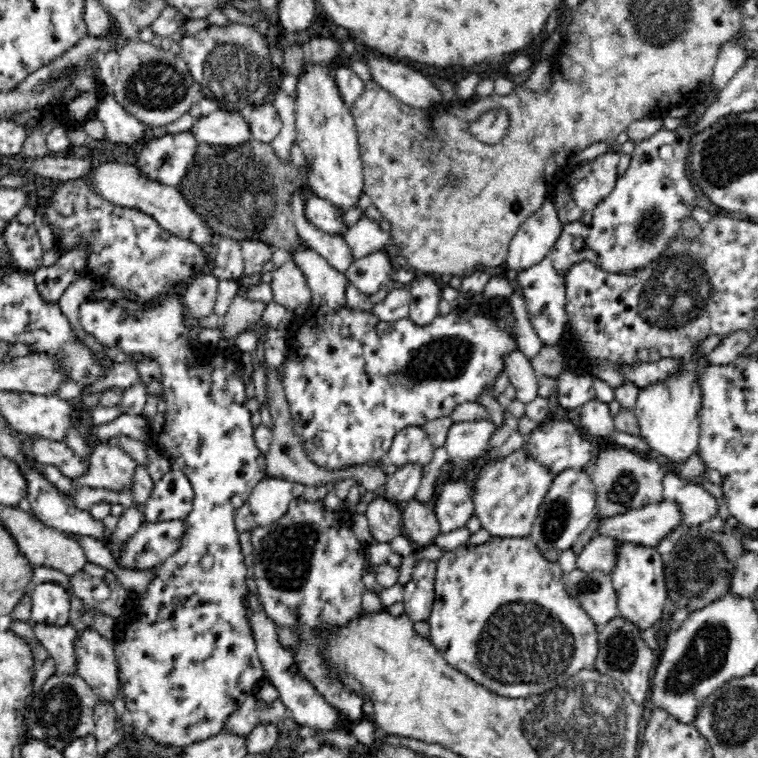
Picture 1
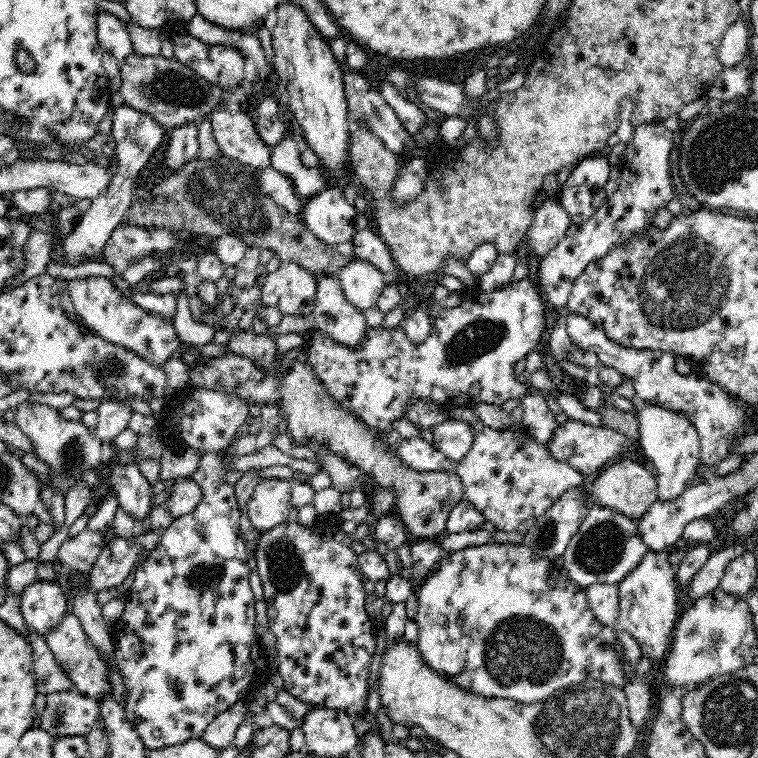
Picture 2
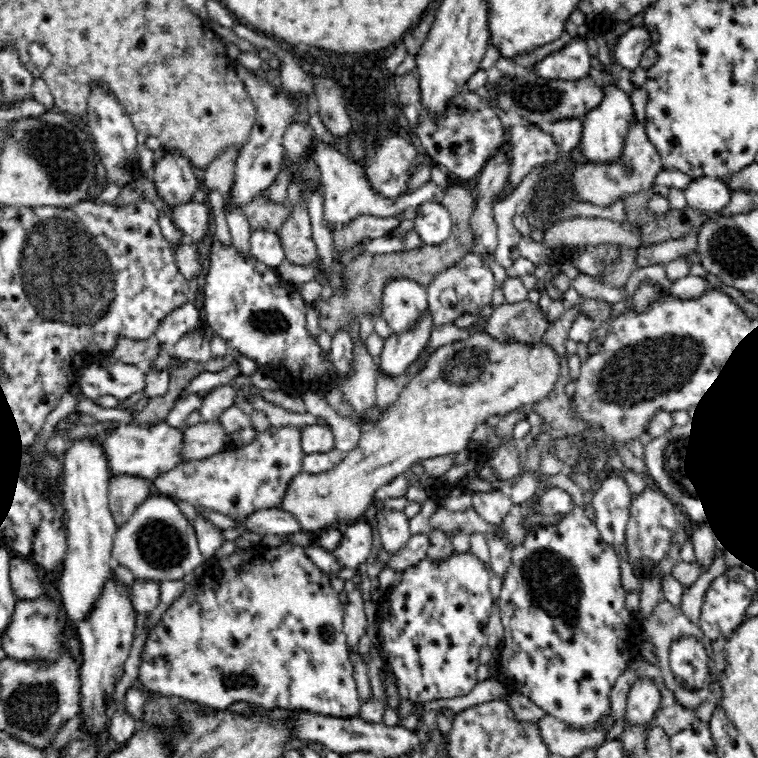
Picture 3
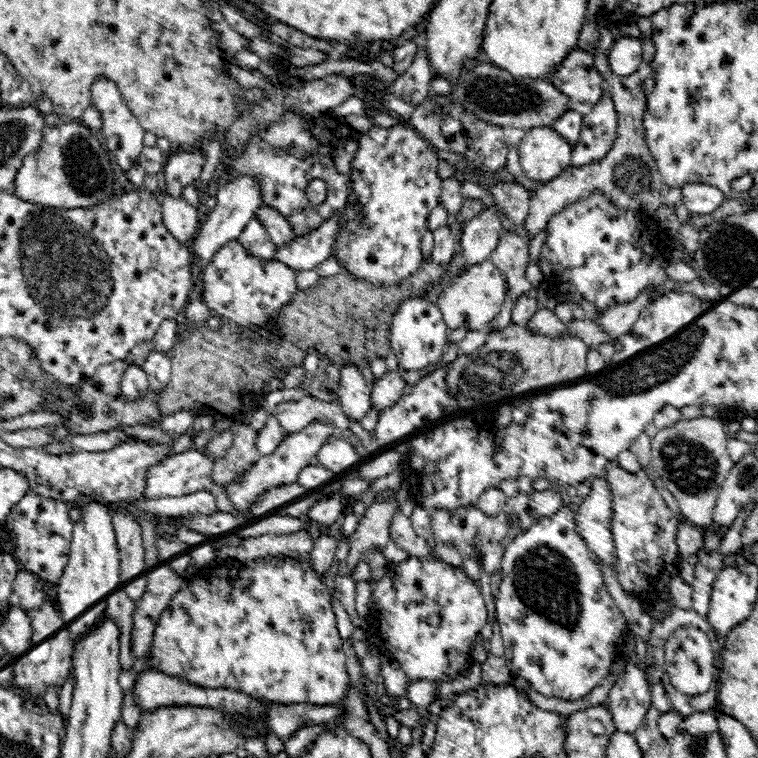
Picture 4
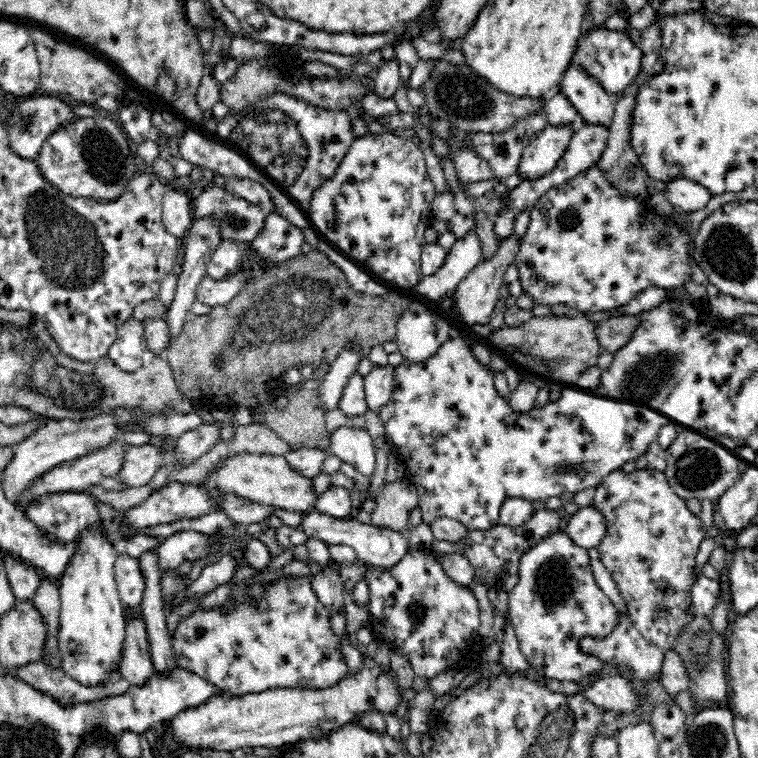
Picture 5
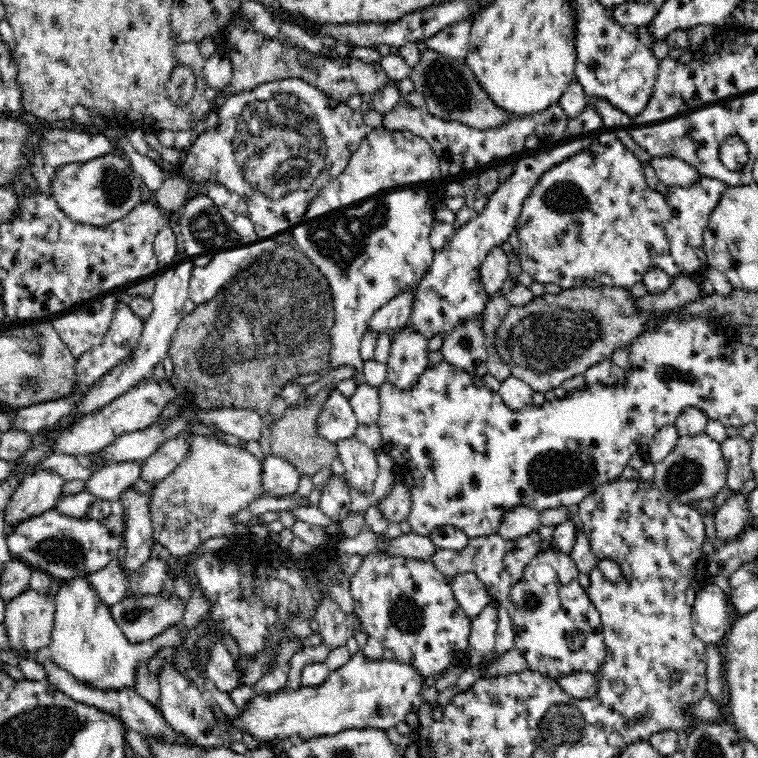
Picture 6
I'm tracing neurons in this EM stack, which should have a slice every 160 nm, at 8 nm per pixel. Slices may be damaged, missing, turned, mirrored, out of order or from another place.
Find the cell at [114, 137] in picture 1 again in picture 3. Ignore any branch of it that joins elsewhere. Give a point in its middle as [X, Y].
[604, 129]

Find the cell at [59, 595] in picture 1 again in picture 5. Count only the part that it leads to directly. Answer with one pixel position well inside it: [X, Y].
[754, 577]

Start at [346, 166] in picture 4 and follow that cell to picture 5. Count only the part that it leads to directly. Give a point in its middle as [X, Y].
[269, 161]

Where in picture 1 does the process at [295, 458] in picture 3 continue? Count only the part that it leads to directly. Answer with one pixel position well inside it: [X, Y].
[506, 492]

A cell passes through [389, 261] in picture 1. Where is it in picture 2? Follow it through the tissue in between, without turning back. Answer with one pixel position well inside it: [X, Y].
[361, 282]

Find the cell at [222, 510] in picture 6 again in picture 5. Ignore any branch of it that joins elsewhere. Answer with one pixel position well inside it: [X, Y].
[262, 478]

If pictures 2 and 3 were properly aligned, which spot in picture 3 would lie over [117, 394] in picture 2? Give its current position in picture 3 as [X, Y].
[640, 394]

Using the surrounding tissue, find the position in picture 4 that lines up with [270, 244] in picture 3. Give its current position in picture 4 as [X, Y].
[273, 250]

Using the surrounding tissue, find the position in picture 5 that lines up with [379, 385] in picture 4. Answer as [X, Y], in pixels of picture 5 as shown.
[380, 362]

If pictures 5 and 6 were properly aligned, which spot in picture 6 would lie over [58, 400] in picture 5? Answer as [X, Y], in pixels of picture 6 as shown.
[51, 395]

